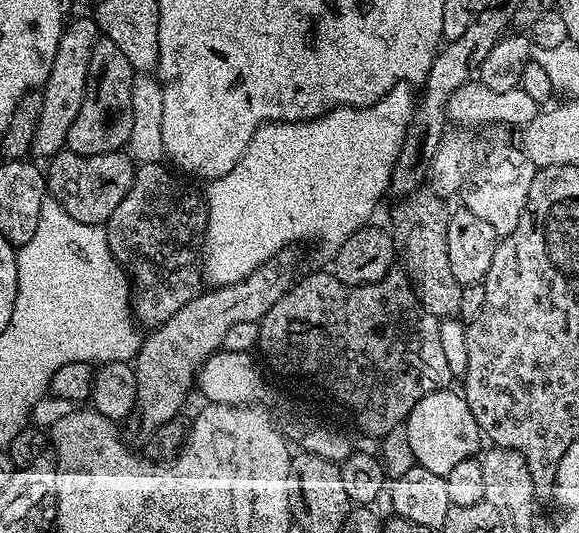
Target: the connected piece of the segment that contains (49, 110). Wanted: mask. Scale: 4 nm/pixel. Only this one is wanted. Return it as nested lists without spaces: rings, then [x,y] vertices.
[[[92,17],[77,18],[62,29],[59,36],[59,48],[55,48],[55,64],[51,64],[51,72],[41,90],[43,108],[39,112],[39,120],[35,124],[31,151],[34,159],[48,160],[60,150],[65,149],[67,132],[71,132],[71,124],[74,122],[75,116],[79,116],[79,104],[83,104],[89,75],[91,48],[100,34],[97,21]]]

